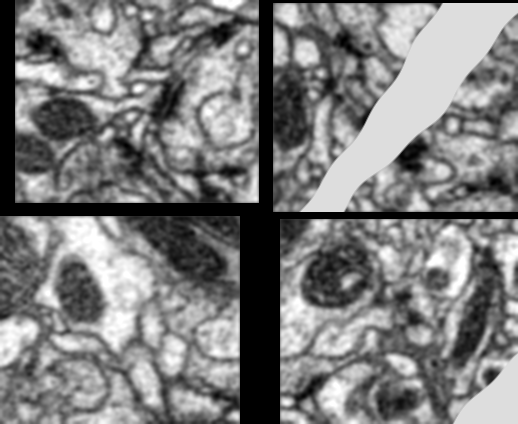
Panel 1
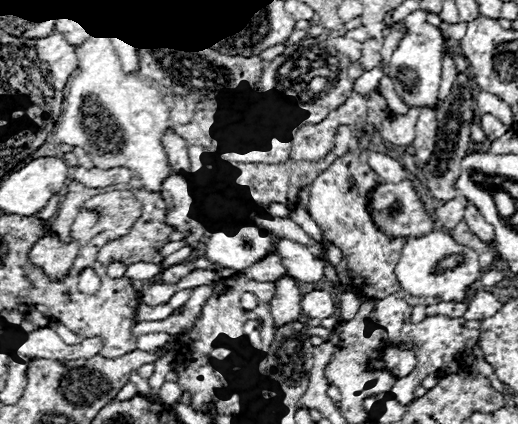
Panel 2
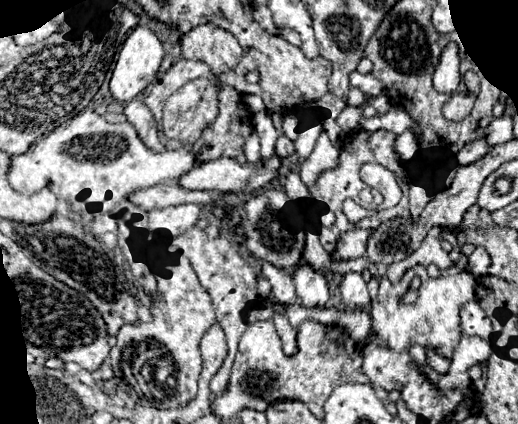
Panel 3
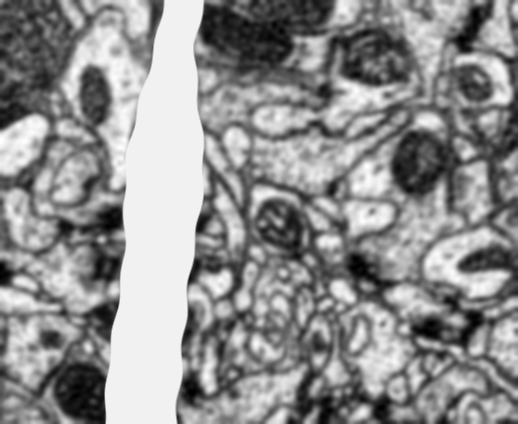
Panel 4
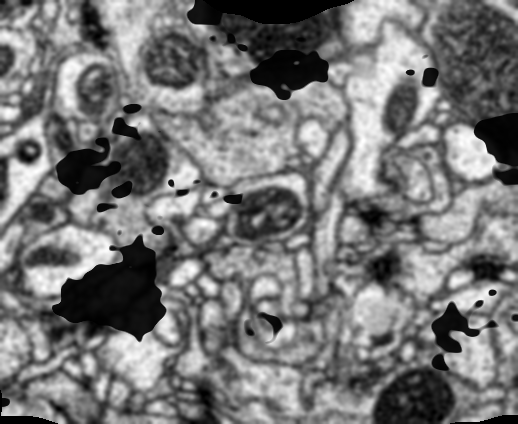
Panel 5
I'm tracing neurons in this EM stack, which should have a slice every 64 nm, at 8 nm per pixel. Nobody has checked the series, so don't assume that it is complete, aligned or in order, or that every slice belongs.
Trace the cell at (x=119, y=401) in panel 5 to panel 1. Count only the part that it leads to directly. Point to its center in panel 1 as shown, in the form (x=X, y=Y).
(x=405, y=201)

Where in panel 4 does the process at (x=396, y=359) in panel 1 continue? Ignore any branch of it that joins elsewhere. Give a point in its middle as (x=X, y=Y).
(x=465, y=151)

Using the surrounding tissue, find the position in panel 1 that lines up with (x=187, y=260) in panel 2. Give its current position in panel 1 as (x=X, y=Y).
(x=194, y=9)

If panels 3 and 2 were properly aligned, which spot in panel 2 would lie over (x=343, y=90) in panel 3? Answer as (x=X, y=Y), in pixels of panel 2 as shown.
(x=139, y=360)

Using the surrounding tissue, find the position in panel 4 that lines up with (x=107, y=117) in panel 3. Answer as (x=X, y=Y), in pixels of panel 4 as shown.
(x=65, y=102)

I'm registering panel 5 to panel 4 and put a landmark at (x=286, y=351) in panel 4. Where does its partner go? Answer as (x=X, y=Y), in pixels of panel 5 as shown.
(x=254, y=340)

